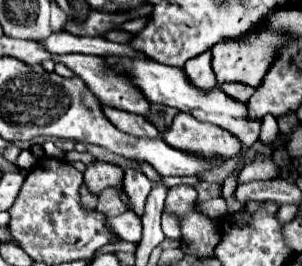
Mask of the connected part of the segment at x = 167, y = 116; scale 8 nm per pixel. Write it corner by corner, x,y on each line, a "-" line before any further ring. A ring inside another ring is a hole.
151,103
151,109
149,109
149,115
145,117
149,123
153,123
157,127
159,133
165,133
169,131
175,115
181,113
177,107
169,107
169,105
159,105
159,103

